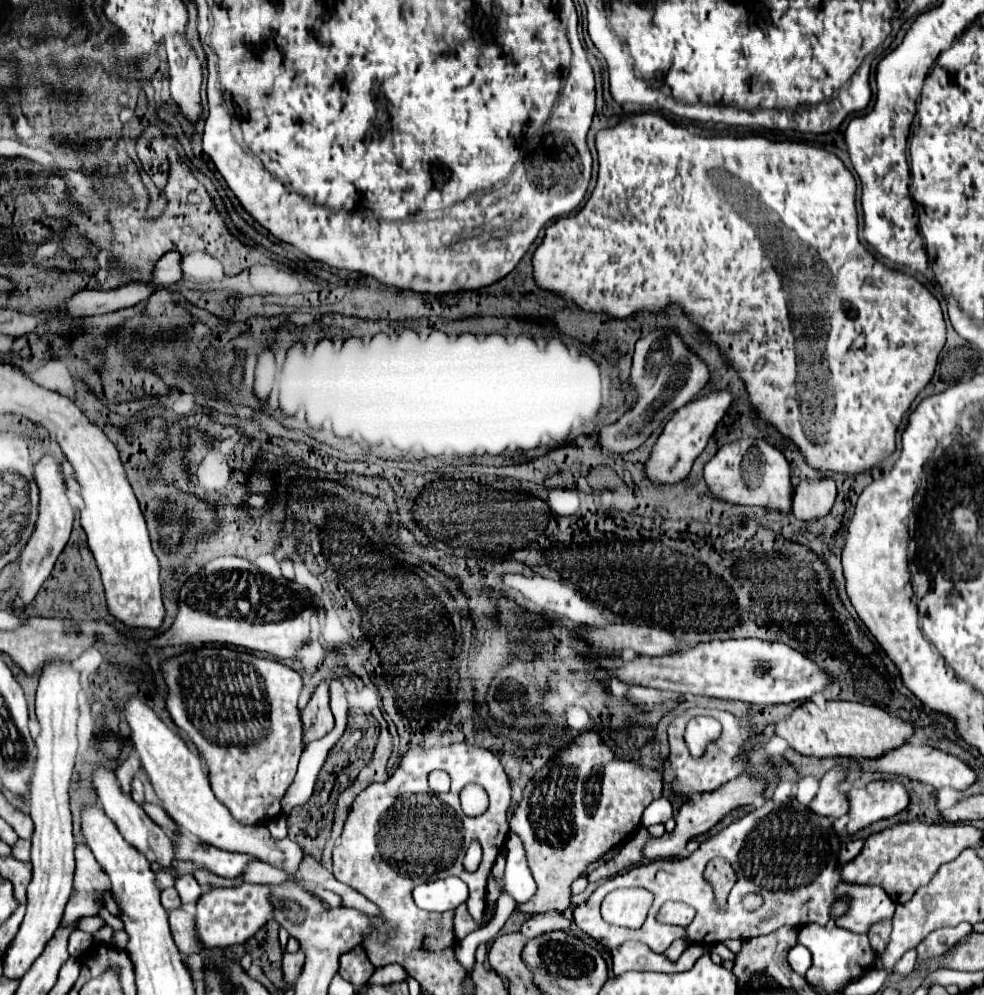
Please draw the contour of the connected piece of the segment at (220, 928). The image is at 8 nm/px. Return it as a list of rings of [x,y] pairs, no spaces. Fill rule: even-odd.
[[[241,883],[235,887],[219,887],[201,895],[197,903],[197,935],[205,949],[227,947],[238,956],[245,953],[244,944],[259,931],[271,917],[273,907],[269,903],[269,885]]]

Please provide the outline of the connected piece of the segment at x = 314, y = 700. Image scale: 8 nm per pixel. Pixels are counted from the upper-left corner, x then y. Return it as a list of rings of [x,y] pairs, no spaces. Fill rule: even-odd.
[[[329,681],[319,683],[307,707],[303,709],[301,719],[305,727],[305,735],[303,735],[305,745],[325,737],[333,729],[333,713],[329,709]]]

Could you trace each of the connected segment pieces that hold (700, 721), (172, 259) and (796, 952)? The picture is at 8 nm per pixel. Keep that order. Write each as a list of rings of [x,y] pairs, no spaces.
[[[695,717],[689,725],[687,725],[687,731],[685,731],[685,741],[689,745],[689,751],[699,757],[707,743],[713,741],[715,737],[719,737],[721,733],[721,725],[717,719],[711,719],[711,717]]]
[[[169,251],[165,253],[153,271],[153,281],[161,283],[161,285],[173,285],[177,281],[181,281],[183,273],[181,273],[181,255],[177,251]]]
[[[797,944],[787,953],[787,961],[793,971],[797,971],[799,975],[805,975],[807,969],[811,967],[811,953],[803,945]]]

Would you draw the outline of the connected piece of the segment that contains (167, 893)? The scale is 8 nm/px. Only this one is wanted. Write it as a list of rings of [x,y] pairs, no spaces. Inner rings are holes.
[[[175,887],[163,889],[163,891],[161,891],[161,903],[163,903],[163,907],[165,907],[167,911],[179,909],[179,907],[181,907],[181,899],[179,899],[179,895],[177,895],[177,889],[175,889]]]

